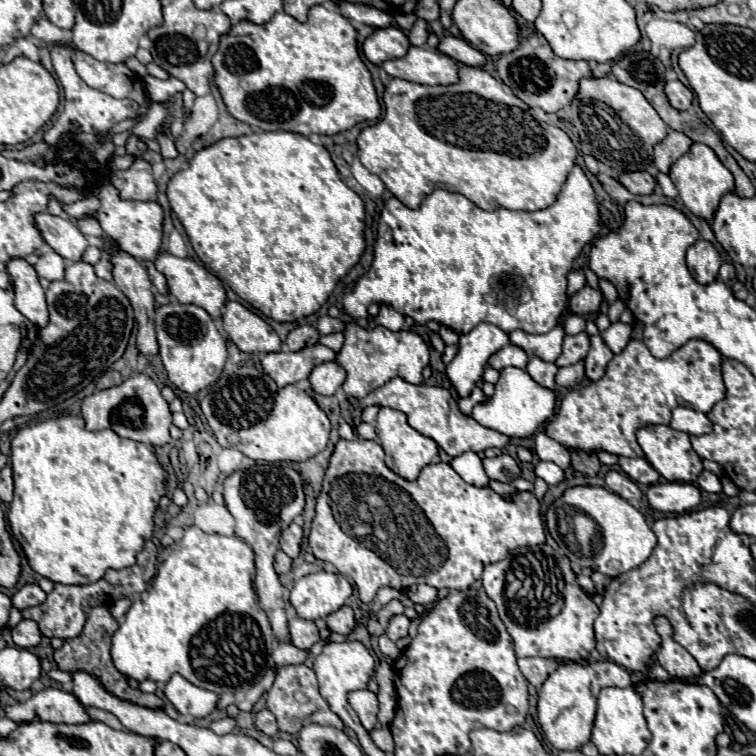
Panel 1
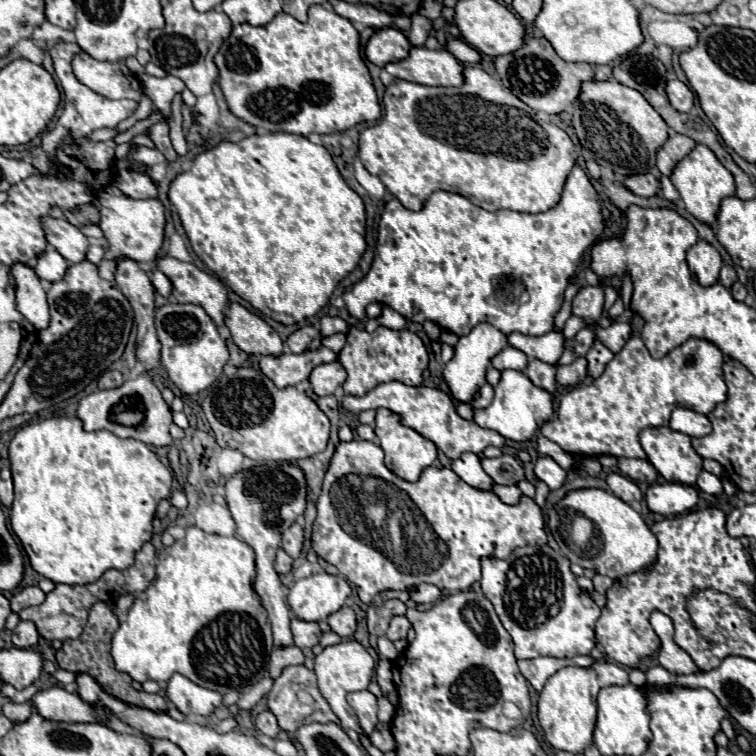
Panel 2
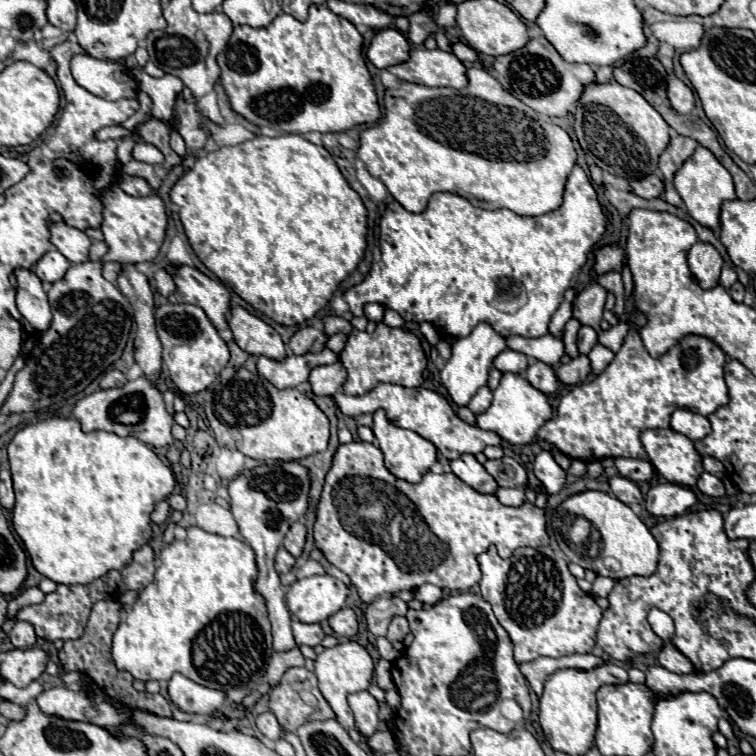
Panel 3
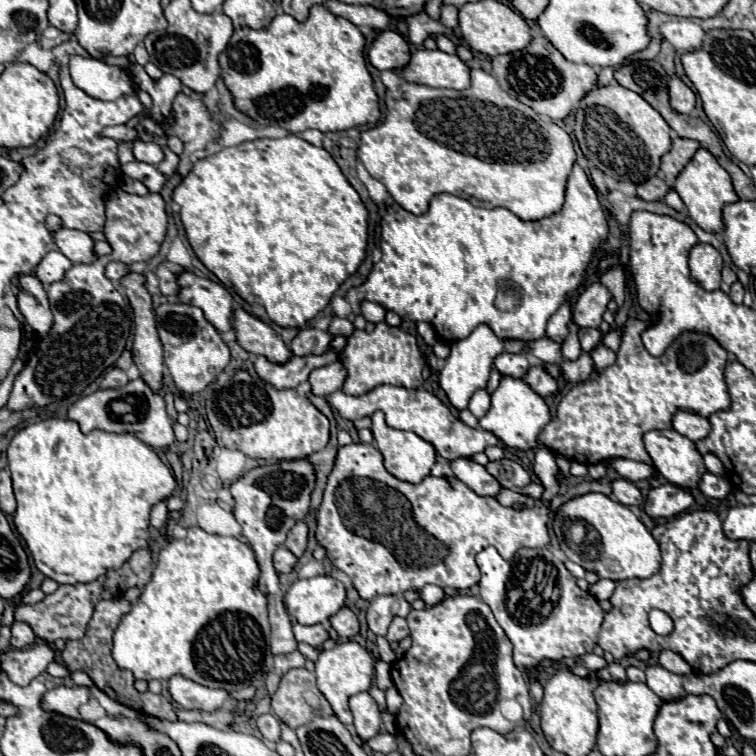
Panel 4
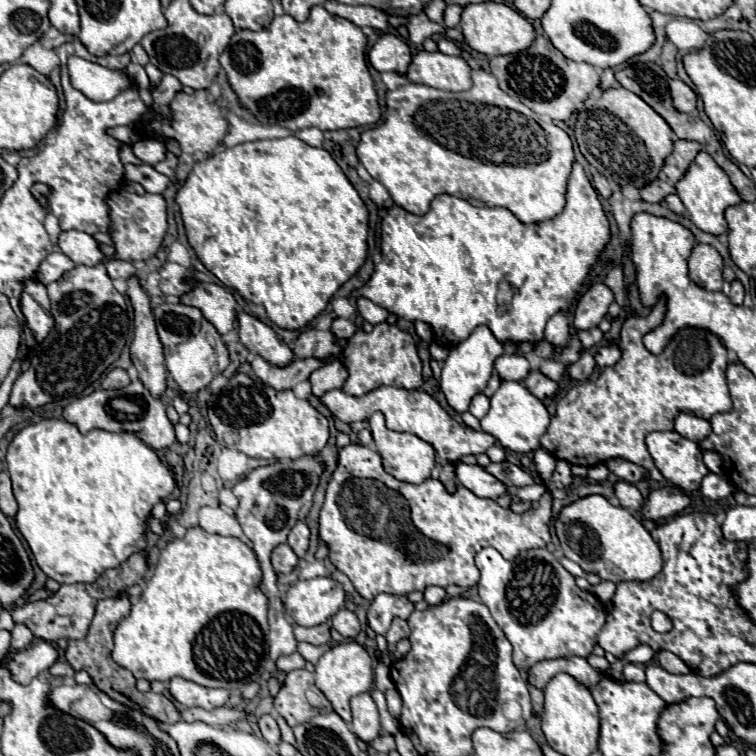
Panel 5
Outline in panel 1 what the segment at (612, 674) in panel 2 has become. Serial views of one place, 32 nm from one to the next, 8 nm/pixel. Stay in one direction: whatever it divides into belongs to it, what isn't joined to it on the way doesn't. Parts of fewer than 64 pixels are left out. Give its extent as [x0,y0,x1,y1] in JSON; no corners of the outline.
[538,660,630,750]

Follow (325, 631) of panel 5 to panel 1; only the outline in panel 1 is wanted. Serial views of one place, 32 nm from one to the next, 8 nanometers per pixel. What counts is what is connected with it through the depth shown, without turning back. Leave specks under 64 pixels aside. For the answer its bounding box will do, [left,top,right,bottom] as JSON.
[288,616,320,650]

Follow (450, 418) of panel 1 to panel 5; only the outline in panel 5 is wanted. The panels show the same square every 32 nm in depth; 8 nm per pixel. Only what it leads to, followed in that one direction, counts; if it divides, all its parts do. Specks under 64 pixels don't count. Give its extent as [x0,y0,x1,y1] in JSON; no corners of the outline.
[322,386,496,462]

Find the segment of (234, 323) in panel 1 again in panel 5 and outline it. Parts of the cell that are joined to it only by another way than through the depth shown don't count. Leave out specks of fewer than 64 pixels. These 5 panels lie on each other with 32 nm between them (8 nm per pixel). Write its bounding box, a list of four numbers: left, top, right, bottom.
[236,312,294,366]

